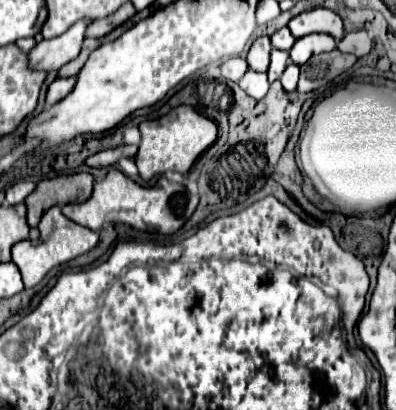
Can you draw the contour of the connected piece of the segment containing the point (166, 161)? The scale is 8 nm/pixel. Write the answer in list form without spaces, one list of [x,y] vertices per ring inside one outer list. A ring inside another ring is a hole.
[[[178,105],[170,113],[140,123],[142,143],[136,153],[136,165],[140,171],[140,177],[144,181],[150,181],[154,175],[162,175],[166,171],[178,171],[186,175],[192,167],[192,163],[198,159],[202,151],[206,151],[218,137],[218,127],[212,119],[200,115],[190,105]]]

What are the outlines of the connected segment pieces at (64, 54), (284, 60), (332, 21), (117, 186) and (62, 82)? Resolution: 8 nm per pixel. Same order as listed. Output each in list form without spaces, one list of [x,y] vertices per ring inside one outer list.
[[[78,21],[60,37],[44,39],[38,45],[34,45],[28,53],[28,61],[30,61],[28,65],[40,71],[56,71],[68,61],[72,61],[80,53],[84,31],[88,23],[90,21]]]
[[[272,49],[270,53],[270,67],[268,67],[268,81],[276,81],[282,71],[286,69],[286,65],[290,63],[290,57],[286,51],[280,51],[280,49]]]
[[[330,9],[304,11],[288,23],[288,29],[296,39],[310,35],[310,33],[326,33],[326,35],[332,35],[336,41],[340,41],[344,37],[342,19]]]
[[[110,169],[108,175],[94,185],[94,193],[84,203],[64,205],[62,213],[92,231],[98,231],[104,223],[126,223],[138,231],[160,231],[164,235],[178,231],[194,213],[198,197],[190,195],[184,185],[170,183],[162,177],[154,187],[142,187],[118,169]]]
[[[68,77],[68,79],[54,79],[52,83],[50,83],[50,87],[48,87],[48,91],[46,91],[46,105],[54,105],[54,103],[58,103],[60,99],[64,99],[68,93],[70,93],[70,89],[74,87],[74,77]]]

